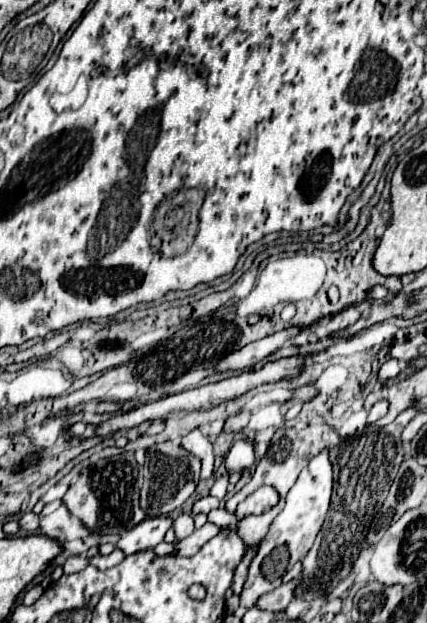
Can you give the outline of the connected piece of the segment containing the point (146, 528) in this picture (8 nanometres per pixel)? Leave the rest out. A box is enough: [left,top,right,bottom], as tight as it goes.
[117,517,171,553]

